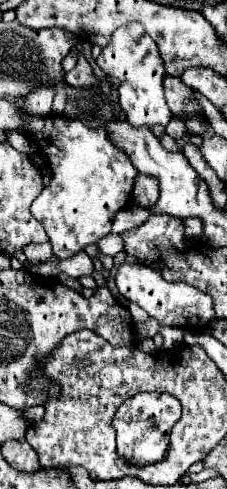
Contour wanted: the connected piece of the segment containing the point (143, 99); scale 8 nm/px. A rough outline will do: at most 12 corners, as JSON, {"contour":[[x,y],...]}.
{"contour":[[142,25],[114,31],[96,65],[118,79],[132,127],[166,127],[164,65]]}

